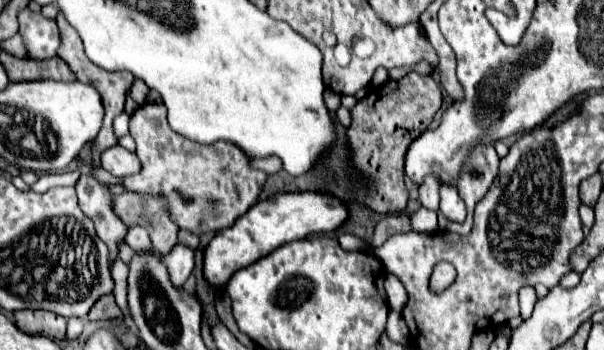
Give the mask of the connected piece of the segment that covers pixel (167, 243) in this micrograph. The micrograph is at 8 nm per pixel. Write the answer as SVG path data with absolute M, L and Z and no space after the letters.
M126 192L114 196L114 210L126 226L140 224L148 230L152 246L160 254L168 254L178 244L178 226L170 218L166 198Z

